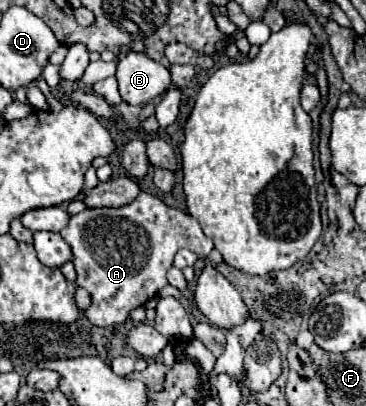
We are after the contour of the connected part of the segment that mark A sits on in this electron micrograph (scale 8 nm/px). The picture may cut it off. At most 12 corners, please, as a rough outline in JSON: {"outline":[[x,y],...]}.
{"outline":[[145,191],[85,209],[61,237],[97,327],[167,285],[179,249],[213,241]]}

